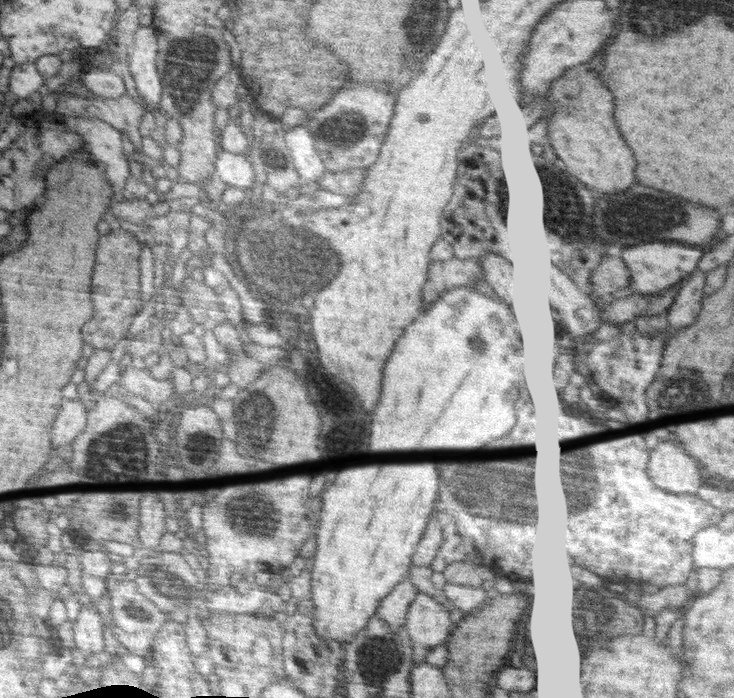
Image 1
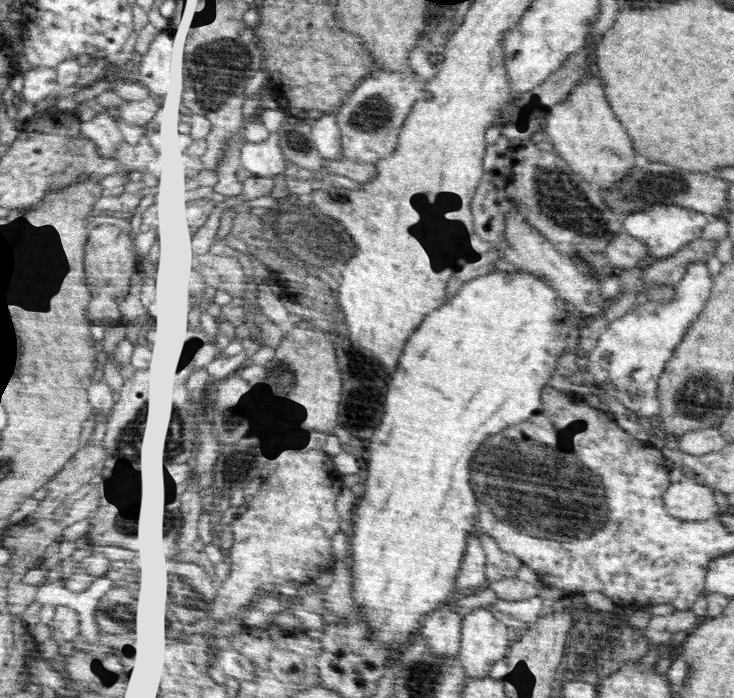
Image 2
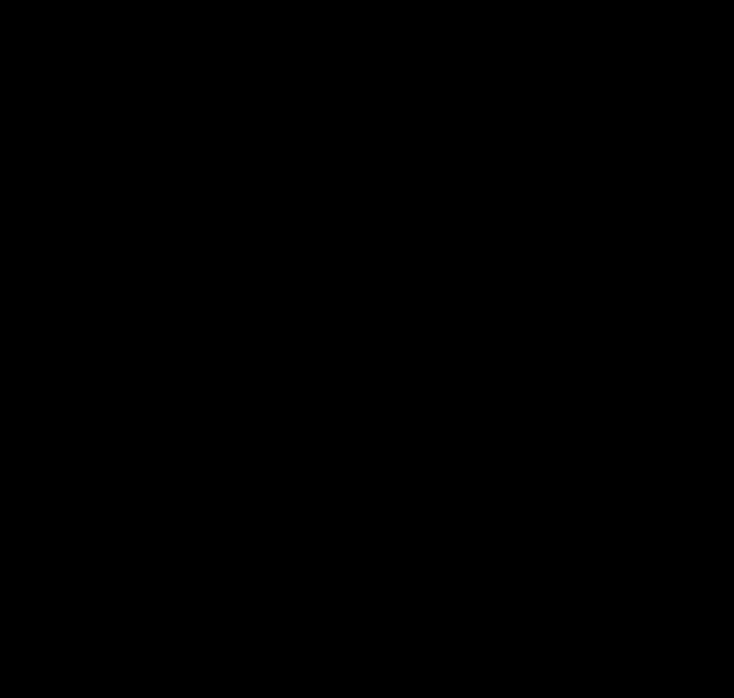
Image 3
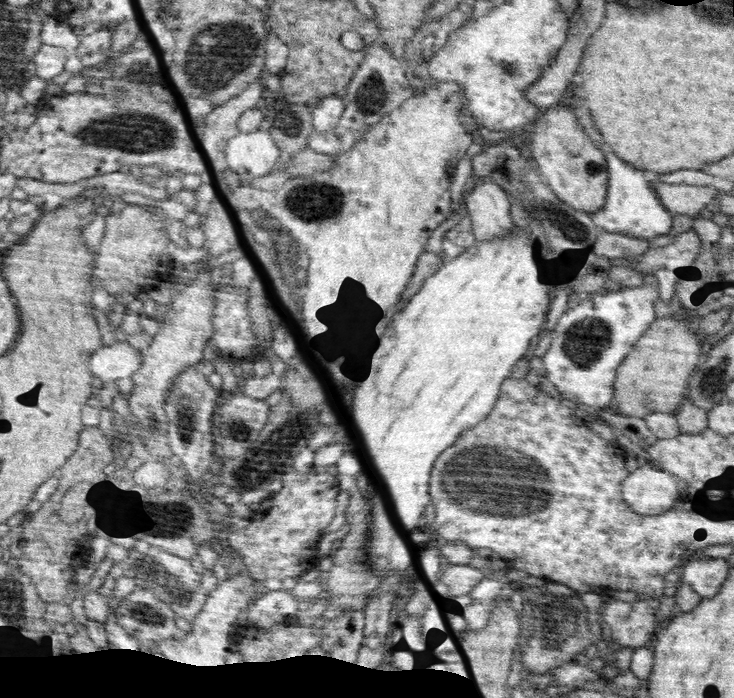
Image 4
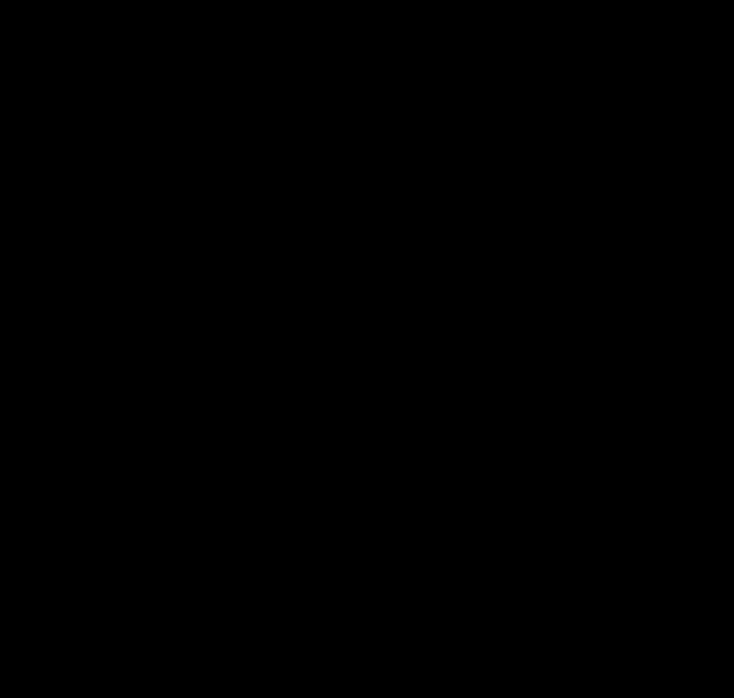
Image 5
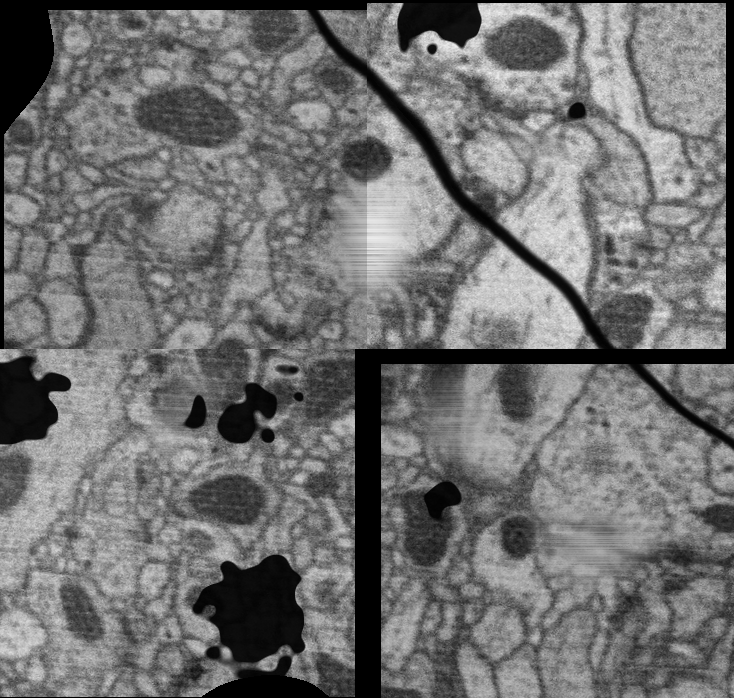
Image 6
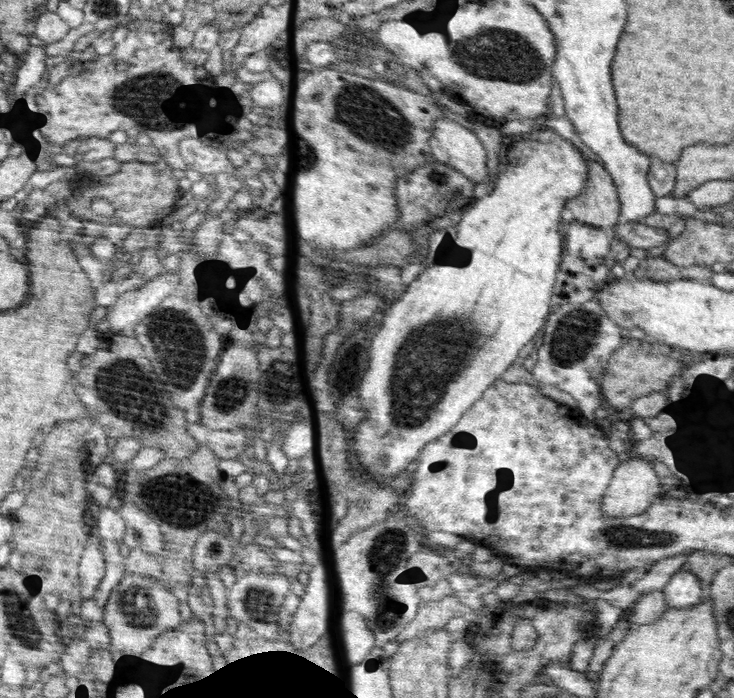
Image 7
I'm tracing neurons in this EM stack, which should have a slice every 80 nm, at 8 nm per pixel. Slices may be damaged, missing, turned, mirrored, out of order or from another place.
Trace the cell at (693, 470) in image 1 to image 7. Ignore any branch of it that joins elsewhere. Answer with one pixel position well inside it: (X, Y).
(635, 487)

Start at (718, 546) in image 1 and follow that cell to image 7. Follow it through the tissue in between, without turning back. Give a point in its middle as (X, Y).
(684, 591)

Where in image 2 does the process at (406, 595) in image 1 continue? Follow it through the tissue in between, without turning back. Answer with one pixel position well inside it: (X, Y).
(442, 630)

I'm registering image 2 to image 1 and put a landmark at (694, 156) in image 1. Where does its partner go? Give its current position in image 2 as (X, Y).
(689, 132)

